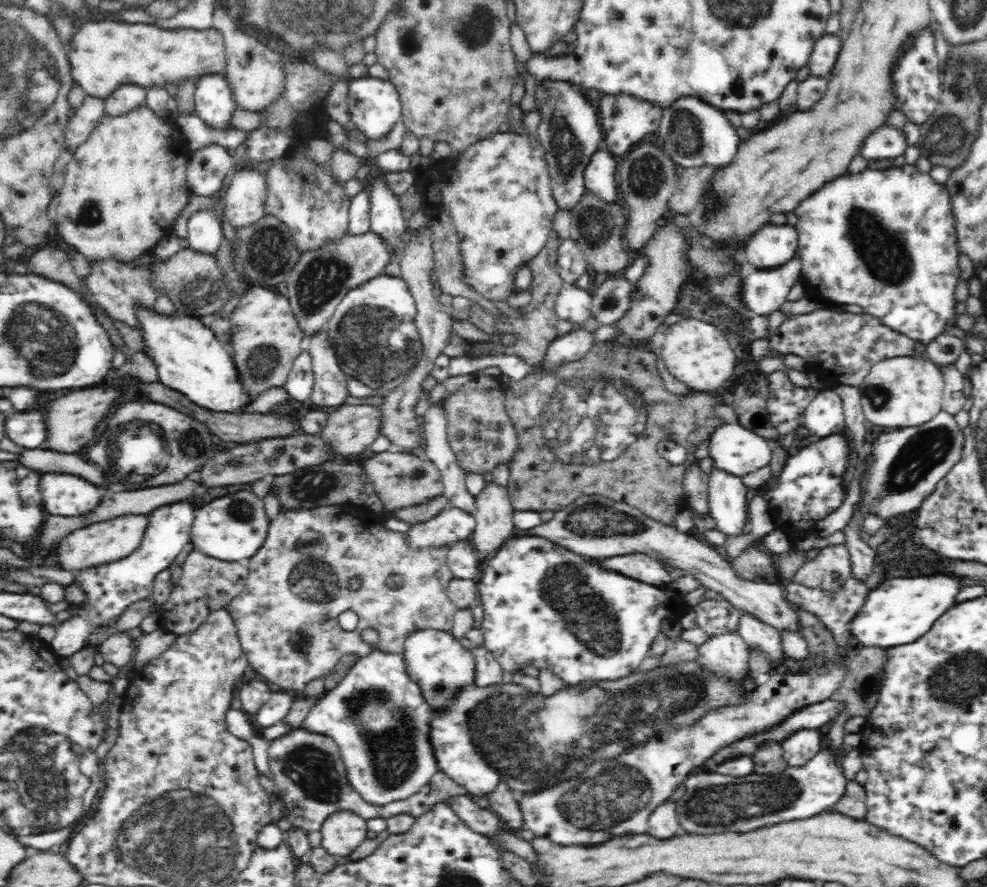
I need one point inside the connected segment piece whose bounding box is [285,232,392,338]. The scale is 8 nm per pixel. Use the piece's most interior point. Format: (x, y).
(315, 286)

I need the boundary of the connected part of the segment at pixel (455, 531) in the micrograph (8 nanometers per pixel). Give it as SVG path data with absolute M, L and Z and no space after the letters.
M448 507L437 512L430 520L417 523L406 532L406 544L420 553L427 549L449 549L456 543L470 540L476 520L459 508Z

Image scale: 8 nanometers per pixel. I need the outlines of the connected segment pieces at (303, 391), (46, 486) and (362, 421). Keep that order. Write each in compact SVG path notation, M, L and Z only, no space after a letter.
M302 351L293 362L283 388L287 391L293 402L299 404L311 398L313 389L313 366L308 351Z
M41 473L38 488L46 515L71 517L82 512L86 514L100 502L98 488L74 474Z
M370 404L342 405L328 413L326 424L317 435L335 456L358 455L367 450L379 435L379 407Z

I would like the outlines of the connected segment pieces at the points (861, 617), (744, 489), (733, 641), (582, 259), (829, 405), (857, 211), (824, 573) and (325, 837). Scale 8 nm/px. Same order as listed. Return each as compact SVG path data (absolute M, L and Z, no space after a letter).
M896 575L886 578L870 590L858 612L846 623L847 634L858 642L859 647L886 649L910 644L924 636L934 620L952 606L958 590L960 584L948 576L910 578Z
M720 470L710 472L708 480L708 504L710 516L724 537L748 536L748 487L741 478L725 474Z
M737 630L710 635L698 654L703 668L724 675L741 675L749 660L749 648Z
M561 239L557 267L566 284L574 285L583 274L588 272L588 264L584 251L574 239Z
M834 387L817 393L804 412L804 428L809 435L821 438L839 434L844 428L844 414L842 397Z
M908 163L900 168L894 166L885 170L866 168L858 174L849 172L842 174L818 193L802 200L800 206L796 208L795 228L797 229L797 252L802 260L802 280L806 285L815 287L816 292L822 296L824 301L840 305L856 304L856 306L861 306L865 313L879 318L881 324L901 332L915 341L922 342L922 344L929 343L937 334L946 332L947 325L954 326L957 316L955 311L957 301L954 297L954 290L961 274L958 266L960 252L957 238L955 238L955 220L951 215L950 197L947 193L945 186L936 183L929 173L922 172L915 165Z
M832 544L819 551L816 558L804 564L790 580L809 588L838 588L851 573L851 557L846 546Z
M355 812L330 813L319 828L321 847L338 858L350 855L367 838L366 821Z

